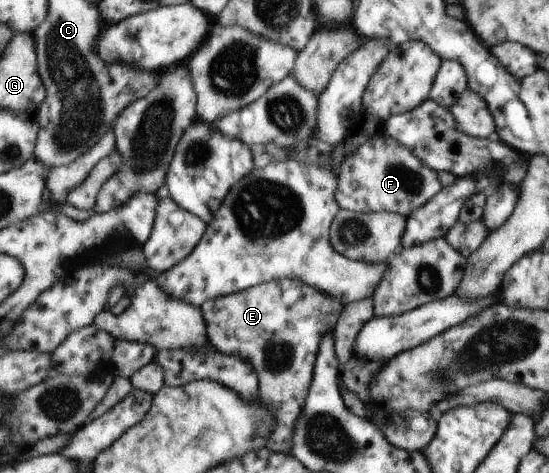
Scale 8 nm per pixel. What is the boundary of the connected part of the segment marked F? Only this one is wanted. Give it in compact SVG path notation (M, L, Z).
M381 132L350 152L336 173L339 209L353 212L390 212L407 218L413 209L423 206L442 189L435 171L422 164L408 148Z

